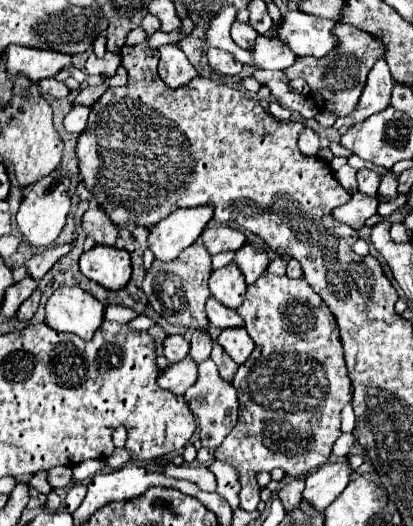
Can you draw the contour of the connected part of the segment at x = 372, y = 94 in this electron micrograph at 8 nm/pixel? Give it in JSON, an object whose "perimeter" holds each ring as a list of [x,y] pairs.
{"perimeter":[[[377,61],[367,77],[367,85],[363,89],[363,97],[357,103],[357,109],[349,117],[339,117],[333,124],[333,128],[340,129],[342,126],[351,127],[355,123],[365,121],[373,113],[381,113],[391,103],[391,89],[395,81],[389,73],[389,67],[385,61]]]}

